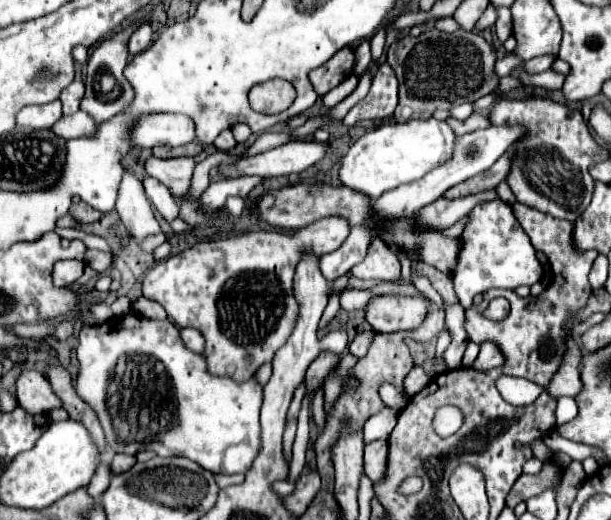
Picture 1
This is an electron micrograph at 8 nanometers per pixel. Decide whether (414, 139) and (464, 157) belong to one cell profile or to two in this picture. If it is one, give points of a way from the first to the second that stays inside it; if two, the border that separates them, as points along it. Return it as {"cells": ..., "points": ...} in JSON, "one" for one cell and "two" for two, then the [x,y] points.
{"cells":"two","points":[[372,200],[376,200],[385,192],[394,190],[403,184],[416,182],[423,178],[425,174],[449,162],[456,152],[458,137]]}

